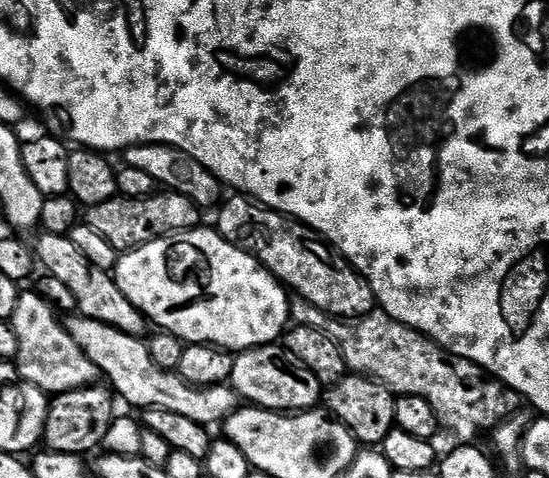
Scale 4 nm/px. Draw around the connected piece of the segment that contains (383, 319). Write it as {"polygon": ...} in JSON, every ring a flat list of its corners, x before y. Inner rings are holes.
{"polygon":[[291,298,291,320,299,327,328,333,340,345,347,368,355,375,378,380,395,396,424,397,436,413,439,424,459,435,459,440,474,441,477,435,493,432,513,411,523,406,522,396,488,374,480,365,454,355,416,329,393,319,387,311,376,309,360,320,337,319,316,309,307,299]]}

